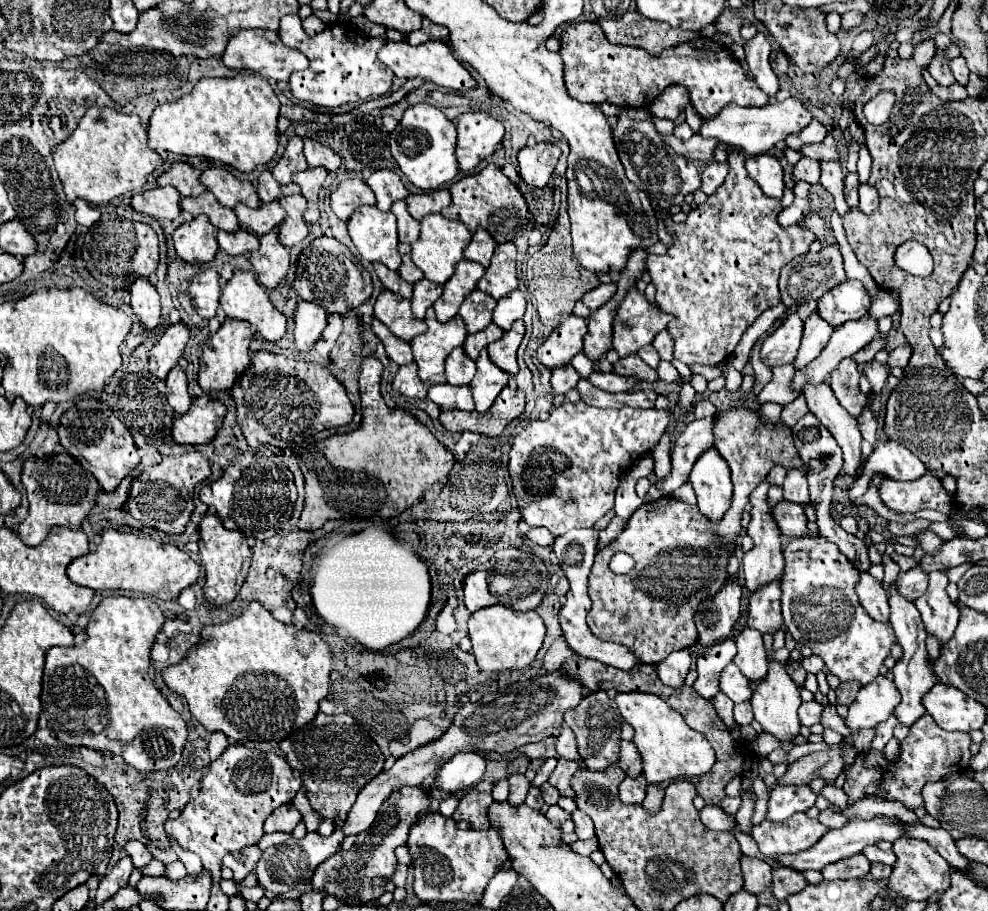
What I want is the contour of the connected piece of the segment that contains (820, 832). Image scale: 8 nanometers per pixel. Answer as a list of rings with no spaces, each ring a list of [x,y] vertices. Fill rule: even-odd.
[[[799,812],[785,822],[765,820],[763,824],[753,826],[751,836],[763,856],[775,856],[807,850],[817,840],[821,840],[827,830],[829,828],[823,826],[819,820],[811,820],[805,812]]]

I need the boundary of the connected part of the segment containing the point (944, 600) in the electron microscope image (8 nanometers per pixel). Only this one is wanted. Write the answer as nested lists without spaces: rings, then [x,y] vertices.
[[[931,572],[927,592],[919,600],[915,600],[927,634],[935,636],[941,646],[951,640],[959,620],[959,610],[945,592],[947,584],[949,578],[945,572]]]

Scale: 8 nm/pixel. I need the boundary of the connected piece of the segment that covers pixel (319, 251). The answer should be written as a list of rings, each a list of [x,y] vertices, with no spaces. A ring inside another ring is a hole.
[[[315,238],[297,260],[297,272],[293,280],[293,290],[301,300],[315,302],[325,308],[327,314],[345,314],[353,308],[359,308],[363,302],[369,300],[373,292],[371,276],[363,270],[359,260],[349,252],[345,244],[335,238]]]

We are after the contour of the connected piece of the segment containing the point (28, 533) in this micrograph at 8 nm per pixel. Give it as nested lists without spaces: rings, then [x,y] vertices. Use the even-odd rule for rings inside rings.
[[[57,454],[43,460],[27,458],[23,462],[21,480],[29,498],[29,514],[19,526],[19,538],[27,546],[39,546],[49,536],[53,526],[67,526],[71,530],[79,530],[83,518],[95,508],[99,484],[69,454]]]

